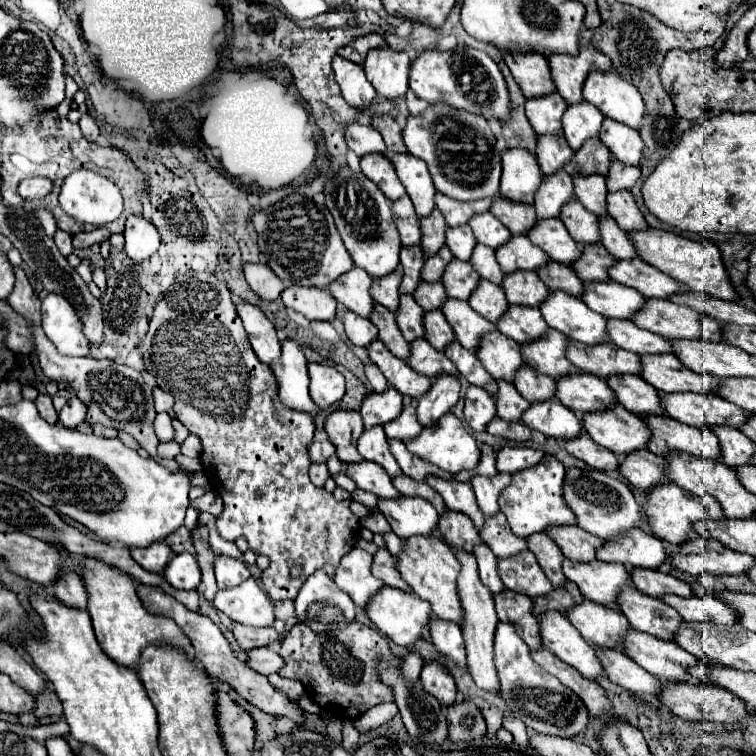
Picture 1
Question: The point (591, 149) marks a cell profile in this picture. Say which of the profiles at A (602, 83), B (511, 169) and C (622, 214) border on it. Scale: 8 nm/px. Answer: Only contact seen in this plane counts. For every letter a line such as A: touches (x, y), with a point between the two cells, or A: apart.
A: apart
B: apart
C: apart

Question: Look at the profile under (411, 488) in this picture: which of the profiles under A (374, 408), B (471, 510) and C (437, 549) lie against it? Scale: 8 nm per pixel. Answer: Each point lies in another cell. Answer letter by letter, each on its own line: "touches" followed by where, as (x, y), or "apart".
A: apart
B: touches (436, 492)
C: apart

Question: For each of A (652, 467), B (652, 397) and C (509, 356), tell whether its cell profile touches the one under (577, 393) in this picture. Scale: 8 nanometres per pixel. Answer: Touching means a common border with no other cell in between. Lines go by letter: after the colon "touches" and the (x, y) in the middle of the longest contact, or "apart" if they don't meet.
A: apart
B: touches (611, 389)
C: apart

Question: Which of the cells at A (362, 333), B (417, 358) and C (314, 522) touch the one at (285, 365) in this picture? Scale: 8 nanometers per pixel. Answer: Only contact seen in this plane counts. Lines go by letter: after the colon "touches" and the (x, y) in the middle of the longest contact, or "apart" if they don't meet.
A: apart
B: apart
C: touches (281, 400)

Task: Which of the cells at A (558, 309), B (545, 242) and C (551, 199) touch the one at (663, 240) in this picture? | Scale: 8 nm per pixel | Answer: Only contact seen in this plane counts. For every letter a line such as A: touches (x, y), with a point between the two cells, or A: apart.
A: apart
B: apart
C: apart

